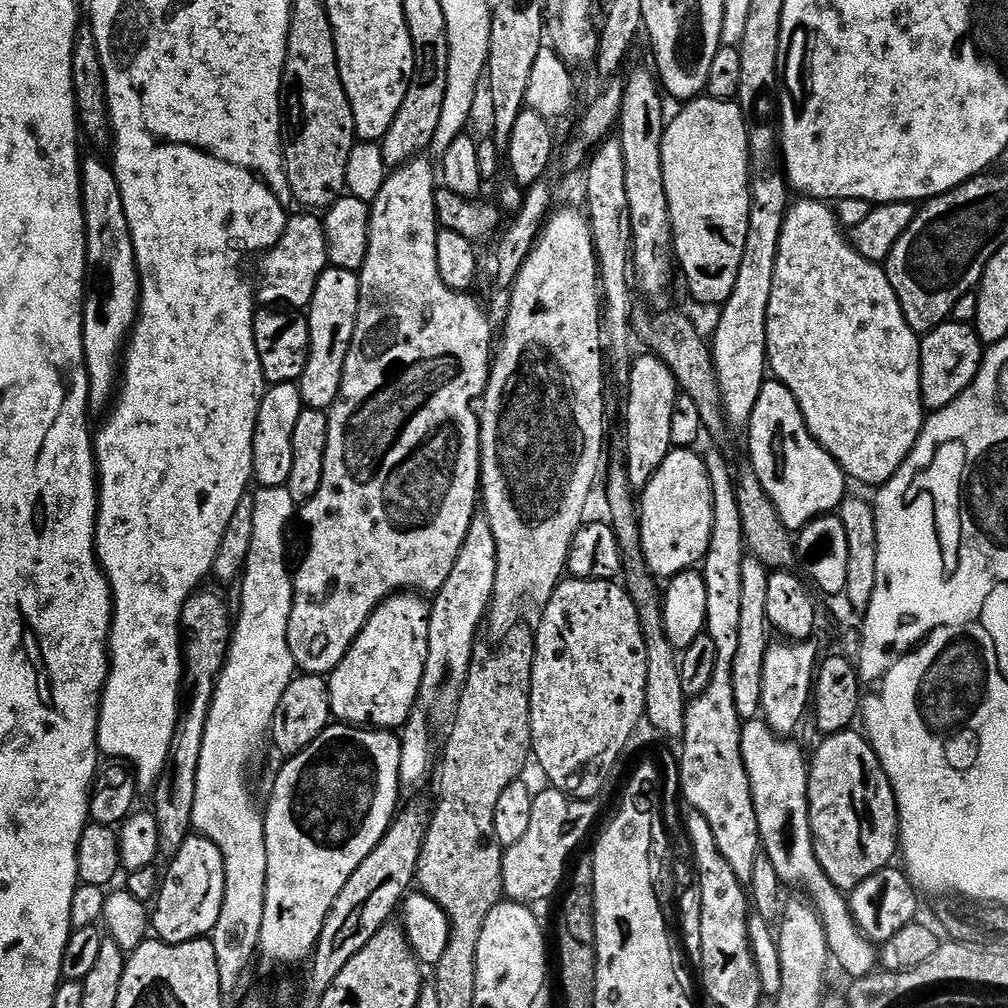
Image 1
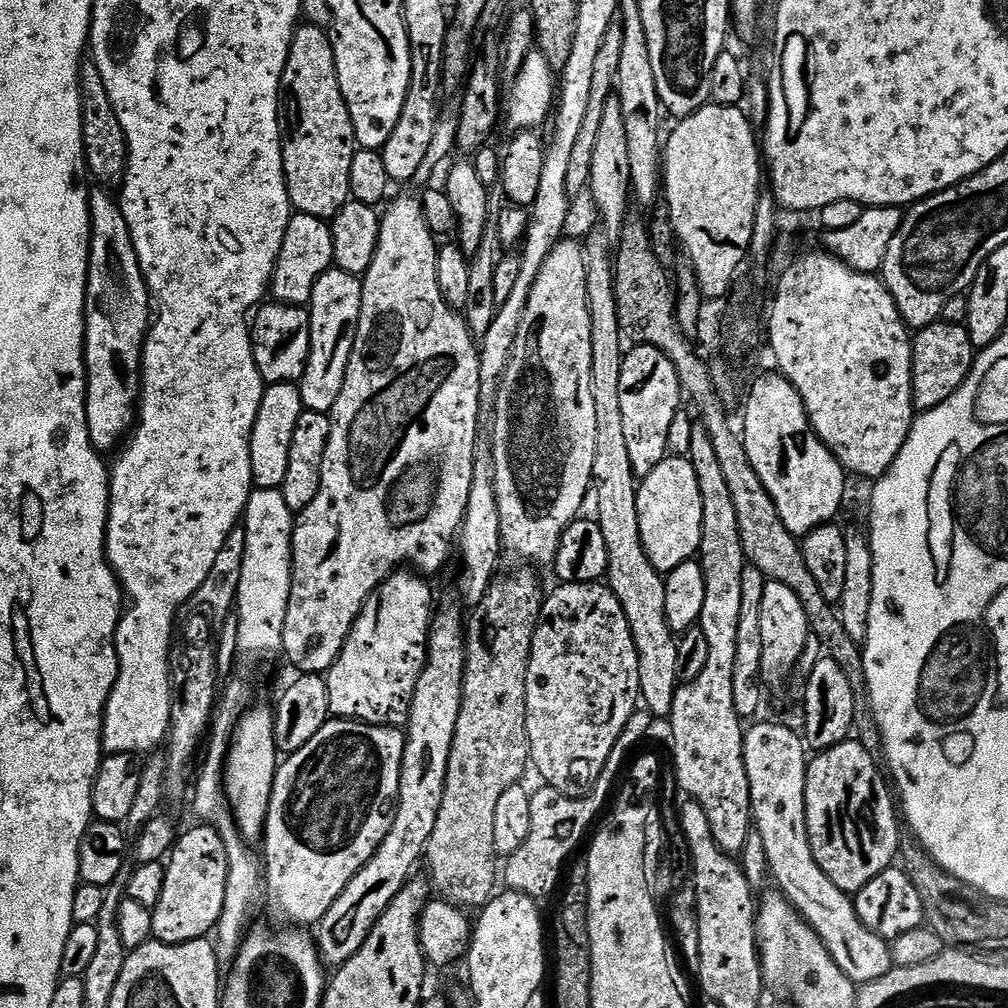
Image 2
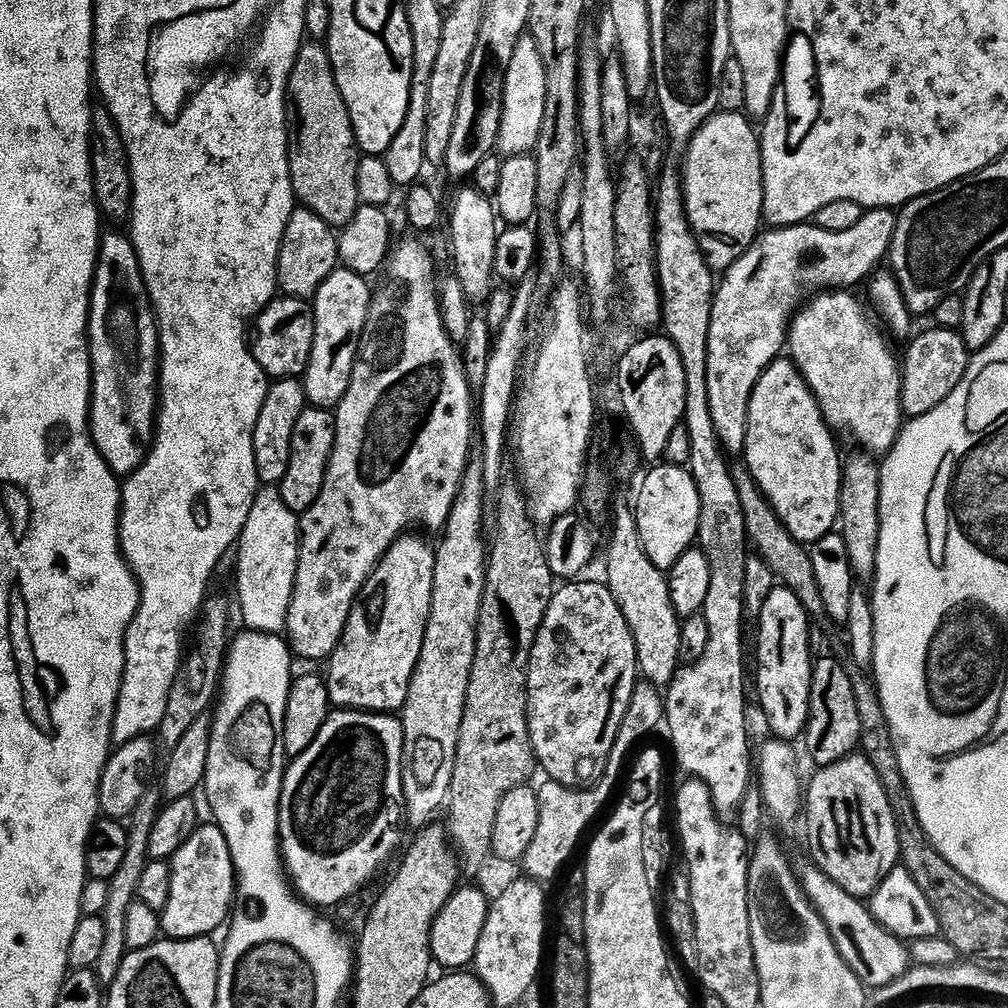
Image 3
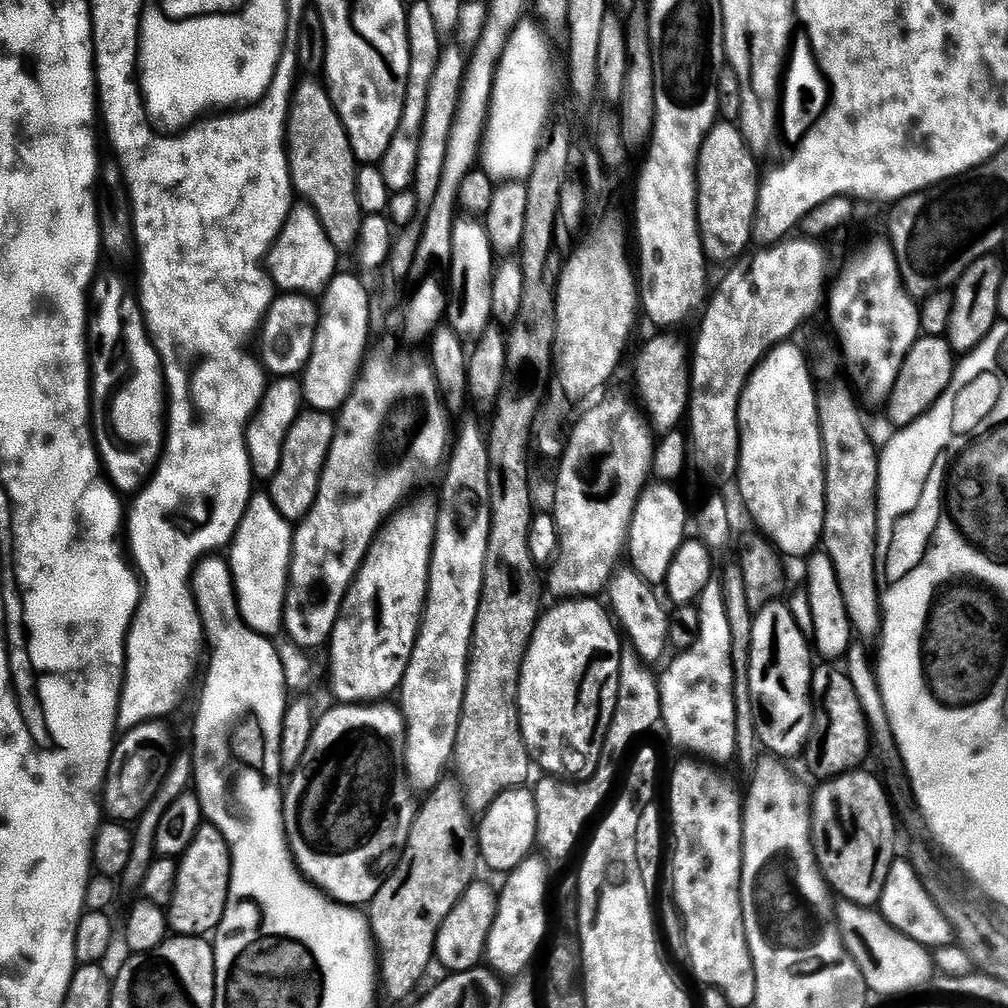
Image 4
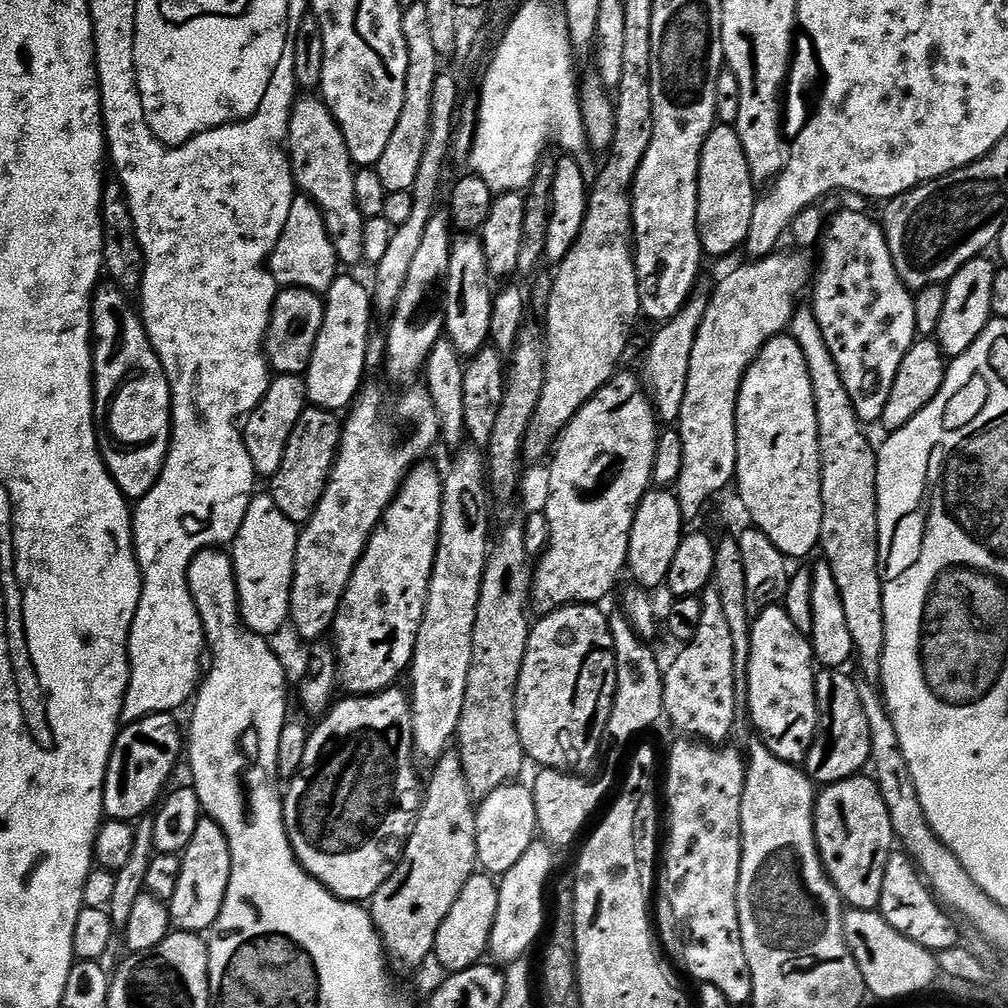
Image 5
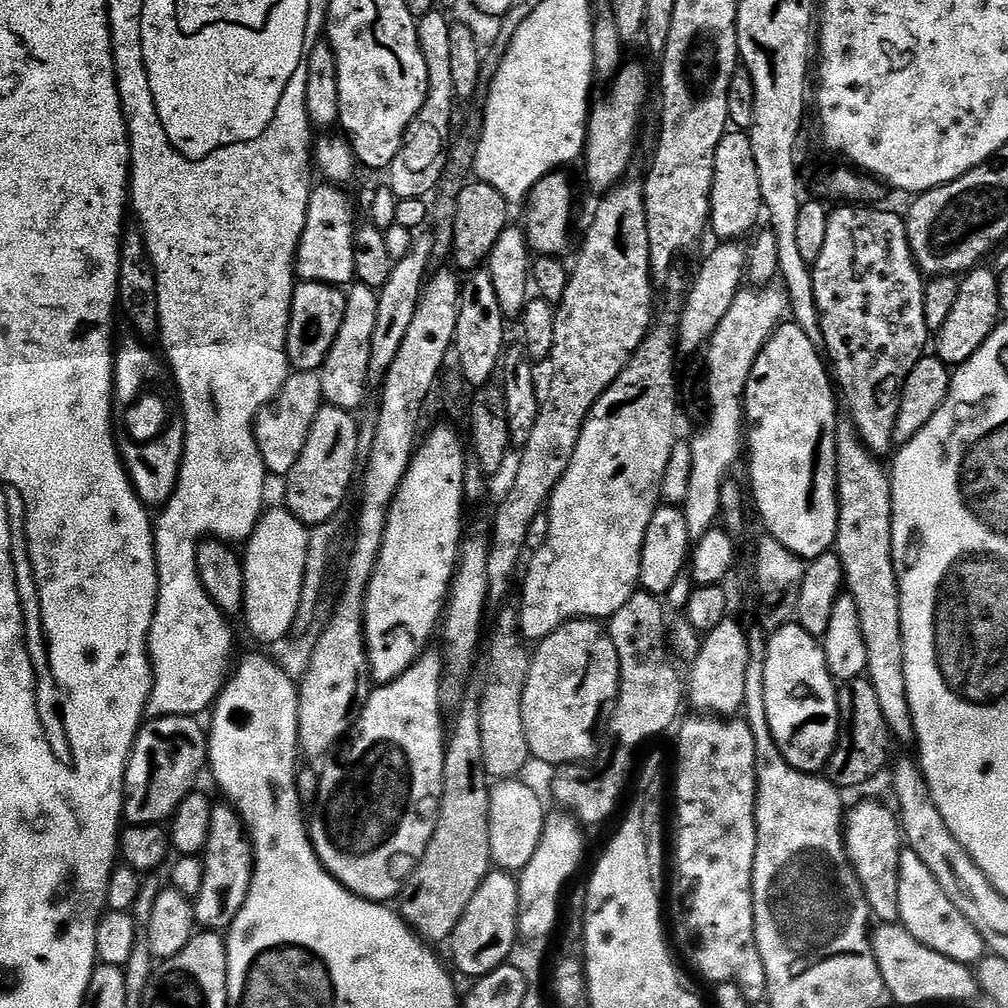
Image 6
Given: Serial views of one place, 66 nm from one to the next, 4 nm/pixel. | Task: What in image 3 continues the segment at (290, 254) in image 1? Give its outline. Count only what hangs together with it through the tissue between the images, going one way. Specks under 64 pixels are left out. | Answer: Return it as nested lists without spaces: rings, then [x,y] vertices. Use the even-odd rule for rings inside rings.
[[[300,206],[290,214],[290,222],[286,226],[286,234],[280,243],[278,266],[276,267],[276,283],[279,291],[286,296],[299,300],[311,301],[316,291],[335,272],[339,261],[337,233],[318,214]]]

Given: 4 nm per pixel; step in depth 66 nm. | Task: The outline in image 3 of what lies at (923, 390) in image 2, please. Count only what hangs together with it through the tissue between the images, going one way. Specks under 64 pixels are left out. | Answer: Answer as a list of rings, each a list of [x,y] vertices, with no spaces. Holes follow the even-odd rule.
[[[929,327],[929,332],[921,336],[913,335],[908,353],[902,356],[900,389],[902,390],[902,410],[905,417],[911,418],[930,414],[934,406],[946,402],[954,394],[954,386],[962,382],[968,369],[970,353],[959,331],[950,328]]]

